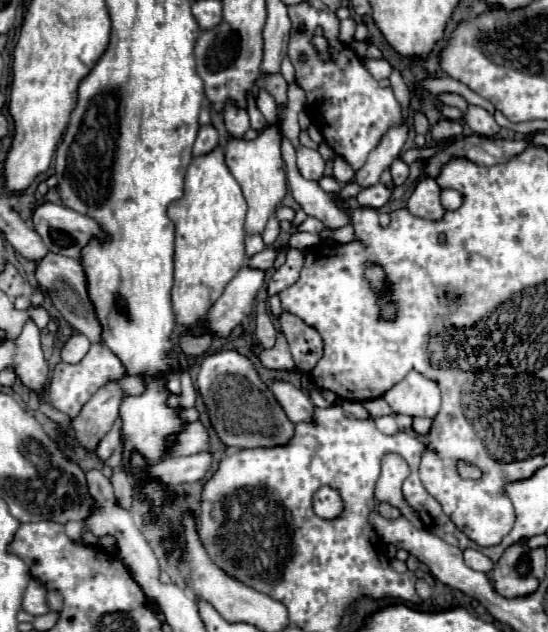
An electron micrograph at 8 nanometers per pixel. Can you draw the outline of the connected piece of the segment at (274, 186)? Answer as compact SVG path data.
M281 121L267 125L265 129L259 131L259 135L251 141L247 139L229 139L225 145L225 161L233 177L243 189L243 195L247 199L249 211L247 211L247 221L245 221L245 231L247 233L263 233L267 219L275 209L279 207L281 199L287 193L287 179L283 171L283 157L281 157Z

